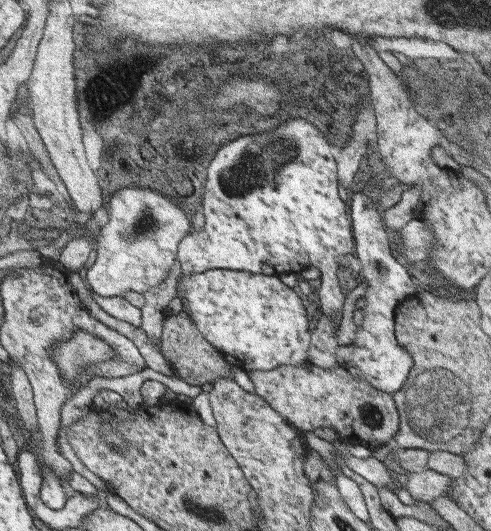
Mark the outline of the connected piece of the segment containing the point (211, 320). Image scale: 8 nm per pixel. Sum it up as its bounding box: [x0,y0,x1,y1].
[177,269,310,372]

